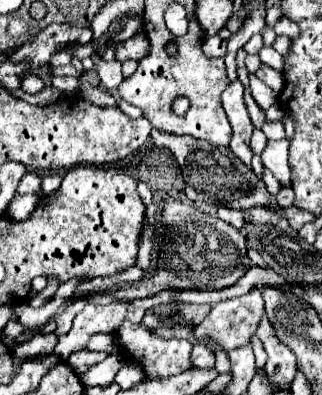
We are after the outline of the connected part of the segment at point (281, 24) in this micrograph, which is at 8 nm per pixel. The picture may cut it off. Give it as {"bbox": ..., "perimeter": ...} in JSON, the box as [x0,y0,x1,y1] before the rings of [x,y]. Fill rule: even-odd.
{"bbox":[274,17,300,39],"perimeter":[[[284,17],[282,21],[278,21],[276,27],[274,27],[274,31],[276,31],[276,35],[284,35],[284,37],[288,37],[288,39],[296,39],[296,37],[300,35],[298,25],[296,25],[294,21],[290,21],[288,17]]]}

